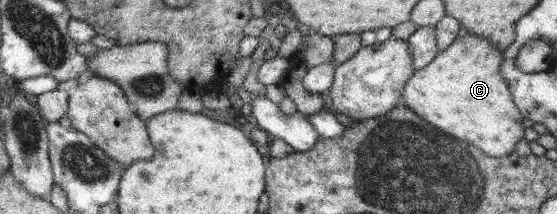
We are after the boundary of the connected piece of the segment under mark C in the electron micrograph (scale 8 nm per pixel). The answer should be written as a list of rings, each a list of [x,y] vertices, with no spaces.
[[[467,33],[465,37],[455,39],[455,41],[453,41],[453,43],[451,43],[451,45],[449,45],[449,47],[447,47],[444,51],[438,52],[437,56],[428,65],[425,65],[423,69],[419,69],[417,72],[414,71],[402,87],[402,98],[400,100],[400,104],[407,107],[412,113],[415,113],[417,117],[425,119],[429,125],[433,125],[433,127],[437,127],[437,129],[441,129],[441,131],[445,131],[445,133],[449,133],[449,135],[453,135],[453,137],[461,139],[461,141],[467,141],[467,143],[471,144],[473,147],[477,147],[477,149],[480,149],[489,157],[505,156],[506,154],[514,151],[515,143],[517,143],[517,141],[521,141],[521,139],[523,139],[524,128],[521,124],[523,117],[518,113],[518,110],[512,103],[511,92],[509,92],[506,82],[500,75],[501,61],[501,51],[493,48],[484,38],[476,37],[475,35]]]

